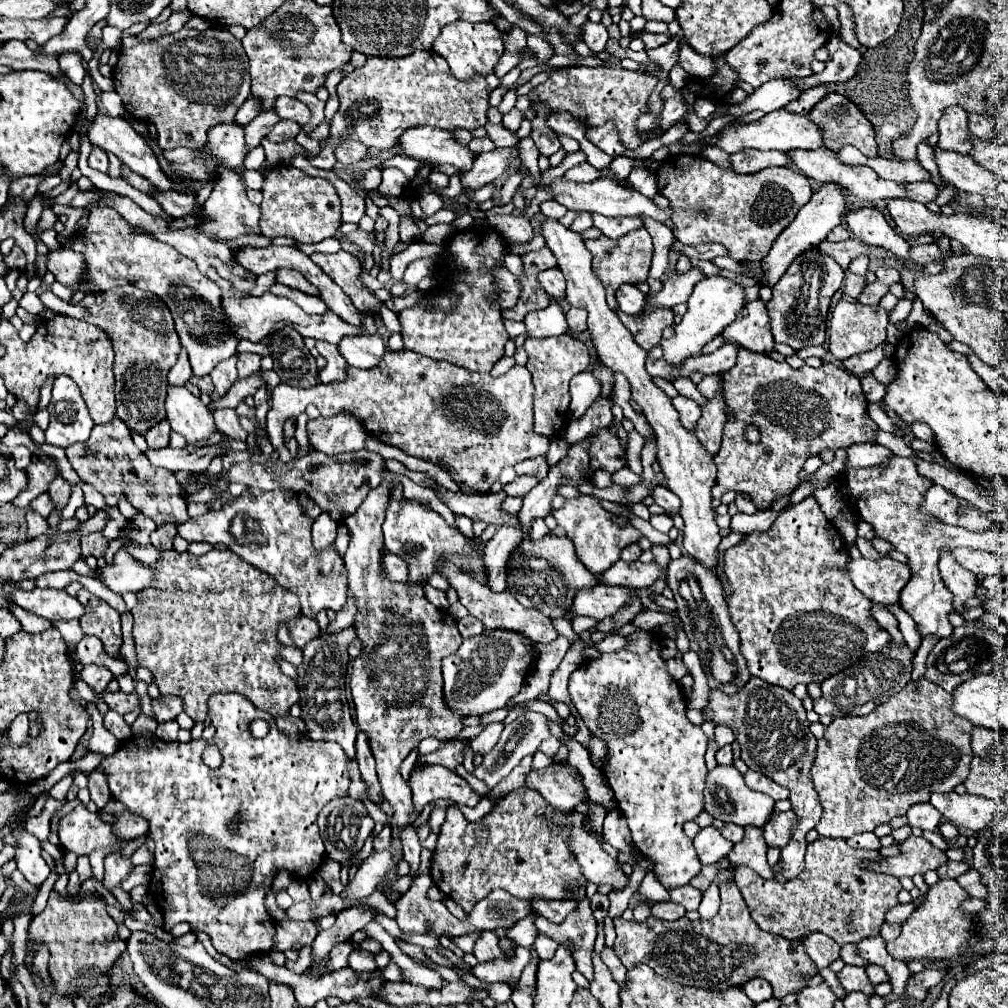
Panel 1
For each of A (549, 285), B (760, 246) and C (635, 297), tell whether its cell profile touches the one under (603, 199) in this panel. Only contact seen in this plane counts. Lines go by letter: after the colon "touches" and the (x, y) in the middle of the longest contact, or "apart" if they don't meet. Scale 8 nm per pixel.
A: apart
B: touches (673, 210)
C: apart

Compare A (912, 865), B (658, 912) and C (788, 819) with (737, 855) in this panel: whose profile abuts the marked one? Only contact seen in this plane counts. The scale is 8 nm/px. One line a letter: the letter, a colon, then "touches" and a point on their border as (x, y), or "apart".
A: apart
B: apart
C: touches (764, 837)

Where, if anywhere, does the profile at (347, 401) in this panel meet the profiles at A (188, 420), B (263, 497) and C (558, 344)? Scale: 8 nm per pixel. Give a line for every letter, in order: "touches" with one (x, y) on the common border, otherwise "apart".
A: apart
B: apart
C: touches (532, 404)

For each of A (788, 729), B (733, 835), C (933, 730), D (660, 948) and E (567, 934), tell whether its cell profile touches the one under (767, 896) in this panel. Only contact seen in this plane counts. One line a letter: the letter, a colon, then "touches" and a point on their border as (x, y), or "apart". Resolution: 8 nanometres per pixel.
A: touches (804, 864)
B: apart
C: touches (833, 837)
D: touches (753, 918)
E: apart

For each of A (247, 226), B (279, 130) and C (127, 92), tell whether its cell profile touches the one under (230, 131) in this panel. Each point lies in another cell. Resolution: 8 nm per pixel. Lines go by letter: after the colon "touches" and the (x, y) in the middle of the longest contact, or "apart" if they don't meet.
A: touches (227, 168)
B: apart
C: touches (215, 125)

